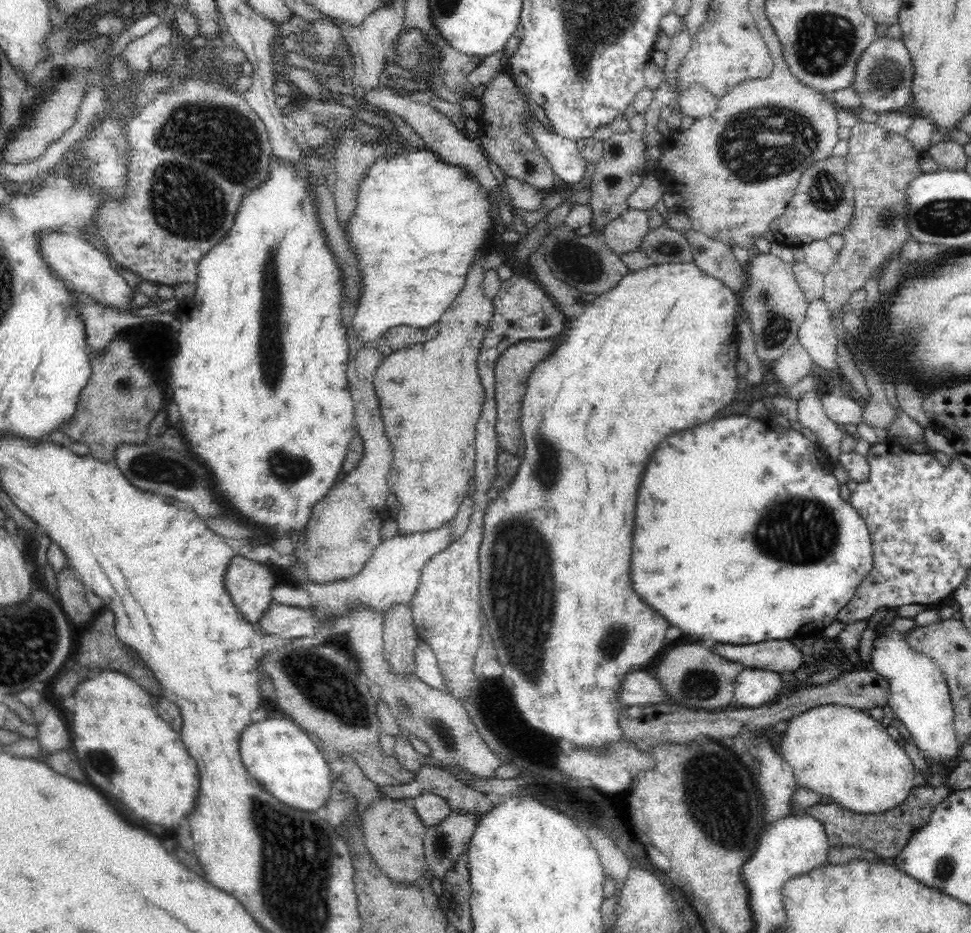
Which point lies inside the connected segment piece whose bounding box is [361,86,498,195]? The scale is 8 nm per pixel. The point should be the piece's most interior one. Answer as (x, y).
(440, 134)

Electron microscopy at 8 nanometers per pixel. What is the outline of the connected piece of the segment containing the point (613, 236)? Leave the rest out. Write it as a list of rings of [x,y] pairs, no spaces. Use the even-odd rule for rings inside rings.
[[[629,209],[624,212],[620,218],[616,218],[614,222],[610,222],[606,228],[603,240],[617,255],[623,255],[636,249],[640,249],[640,244],[644,242],[644,238],[651,232],[650,230],[650,215],[646,211]]]

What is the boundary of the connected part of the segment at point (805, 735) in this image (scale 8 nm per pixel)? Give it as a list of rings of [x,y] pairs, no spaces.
[[[826,704],[795,715],[790,719],[789,728],[778,750],[792,767],[798,786],[821,795],[832,796],[834,802],[854,812],[864,812],[864,814],[886,812],[904,802],[915,787],[916,770],[906,749],[898,745],[897,740],[892,739],[878,720],[855,708]]]

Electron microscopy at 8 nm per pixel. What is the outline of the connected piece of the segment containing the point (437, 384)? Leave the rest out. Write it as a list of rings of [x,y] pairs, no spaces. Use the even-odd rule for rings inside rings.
[[[482,256],[474,258],[460,296],[444,311],[439,320],[436,338],[424,344],[404,345],[380,363],[374,374],[374,386],[388,441],[393,449],[392,469],[388,486],[398,497],[396,524],[400,536],[427,533],[444,526],[469,493],[470,478],[475,476],[475,430],[486,402],[485,390],[478,374],[478,356],[482,340],[493,319],[493,299],[484,295],[485,272],[477,265]]]

